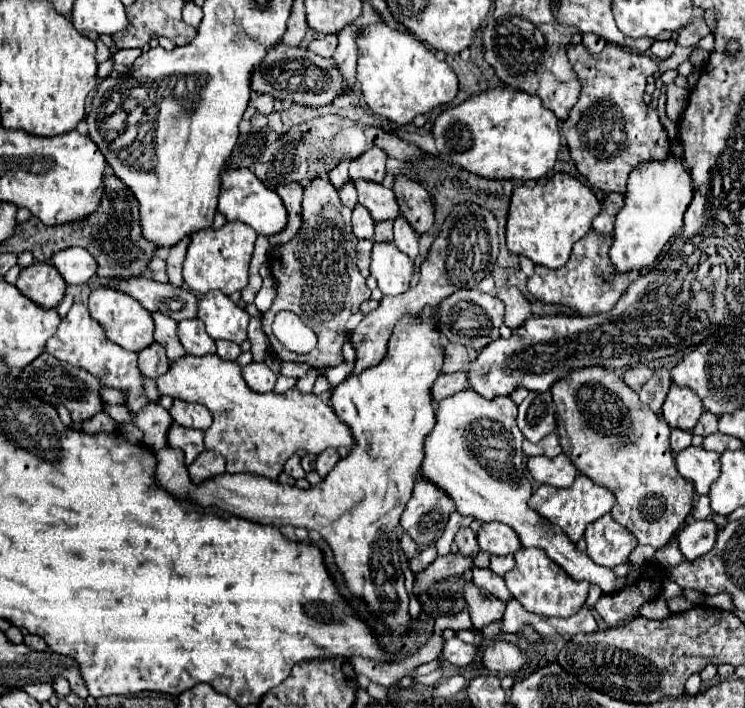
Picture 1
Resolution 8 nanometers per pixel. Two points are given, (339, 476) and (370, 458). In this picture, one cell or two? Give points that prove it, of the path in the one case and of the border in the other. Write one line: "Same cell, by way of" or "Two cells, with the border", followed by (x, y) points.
Same cell, by way of (355, 465)

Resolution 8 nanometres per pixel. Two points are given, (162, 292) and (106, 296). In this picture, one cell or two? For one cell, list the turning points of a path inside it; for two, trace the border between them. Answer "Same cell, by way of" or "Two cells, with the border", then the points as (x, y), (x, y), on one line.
Two cells, with the border (114, 288), (123, 294), (130, 295), (147, 312), (152, 314)

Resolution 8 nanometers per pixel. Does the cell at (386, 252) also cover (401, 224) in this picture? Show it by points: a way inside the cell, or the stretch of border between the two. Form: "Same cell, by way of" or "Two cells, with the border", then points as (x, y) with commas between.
Two cells, with the border (393, 242), (394, 245), (396, 245), (396, 247), (402, 253), (405, 253), (406, 255), (408, 255), (408, 257), (411, 257), (412, 261), (415, 262)

